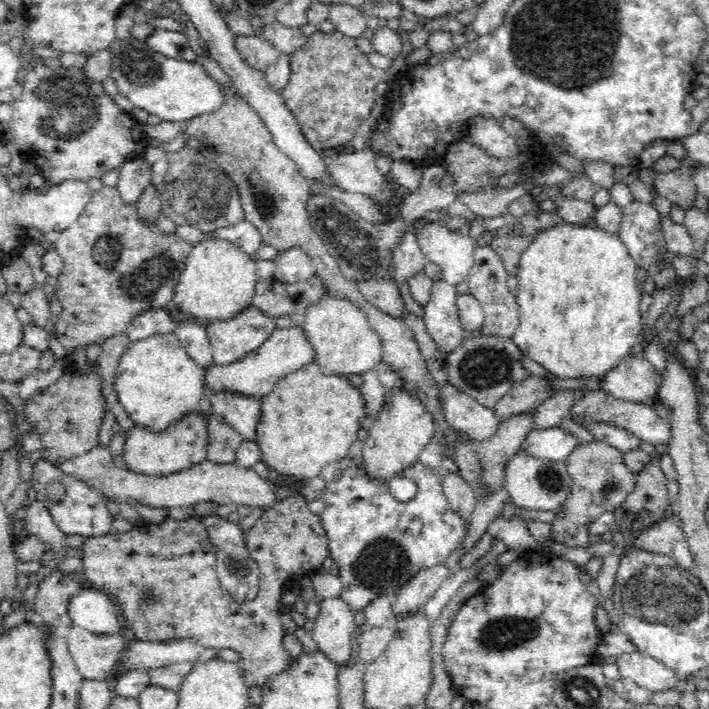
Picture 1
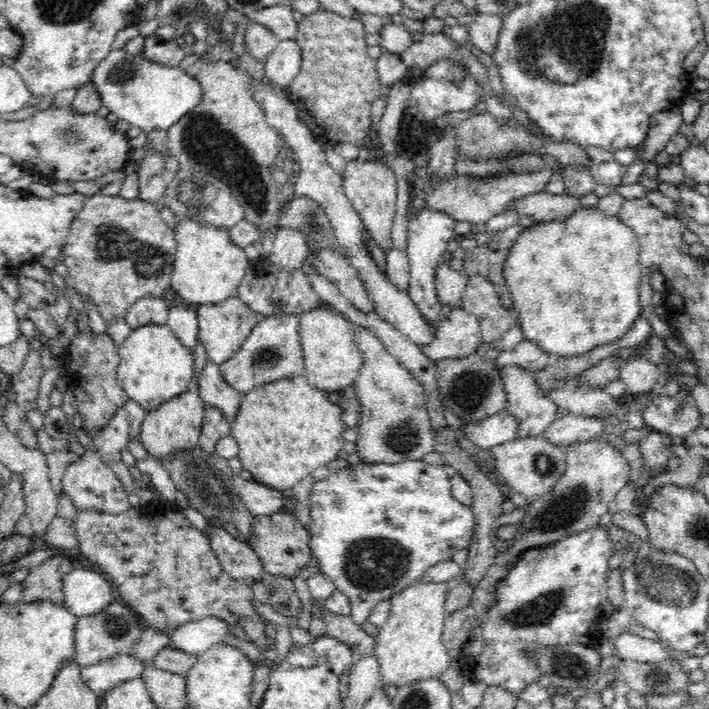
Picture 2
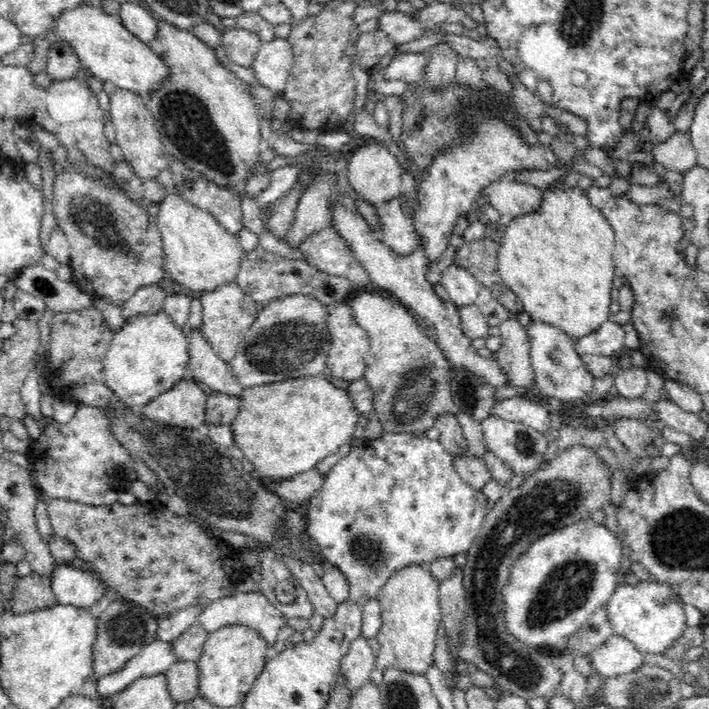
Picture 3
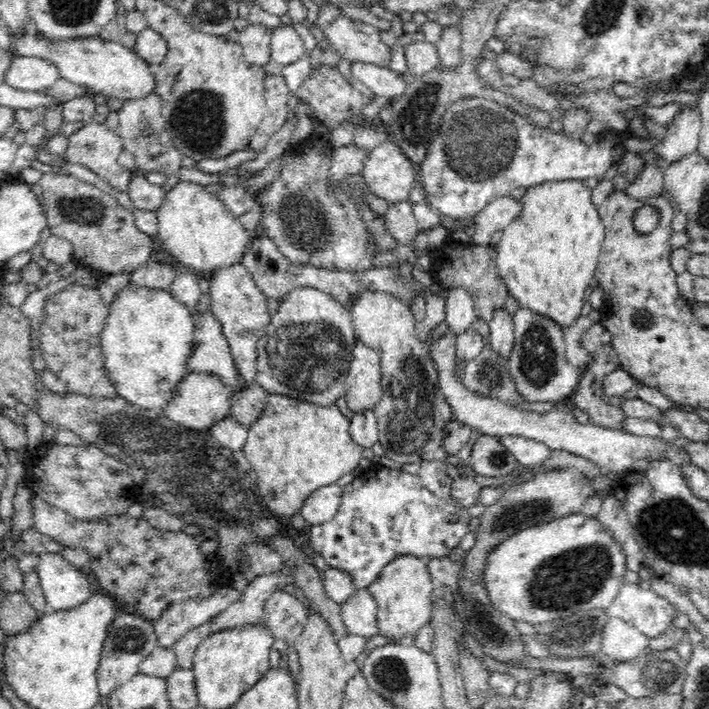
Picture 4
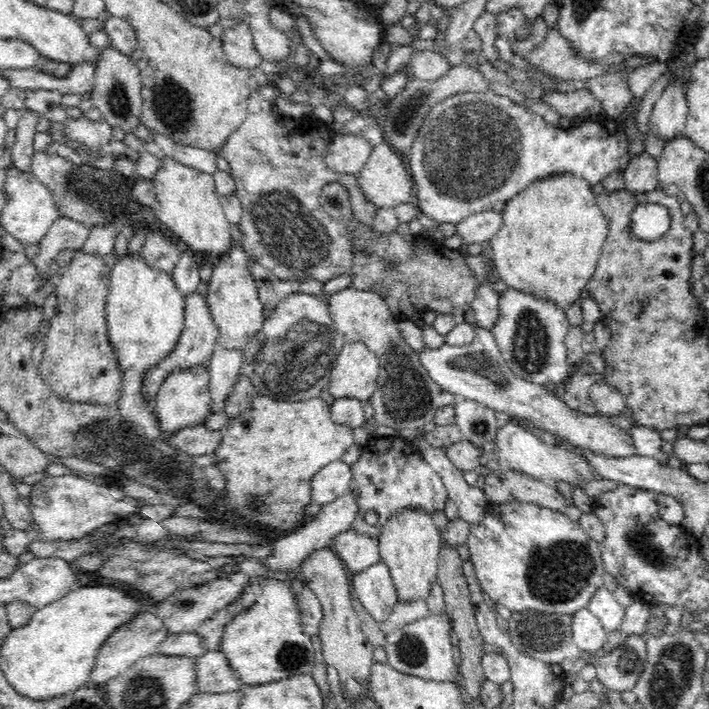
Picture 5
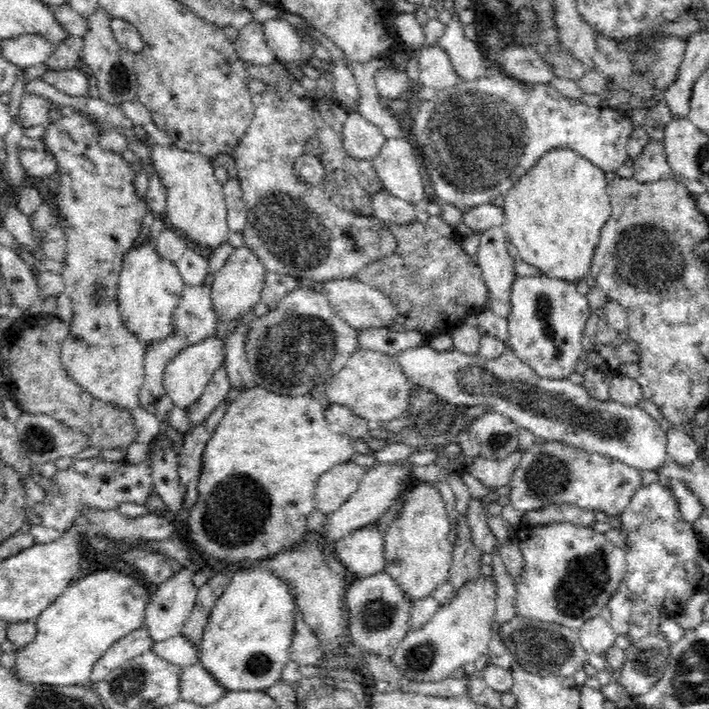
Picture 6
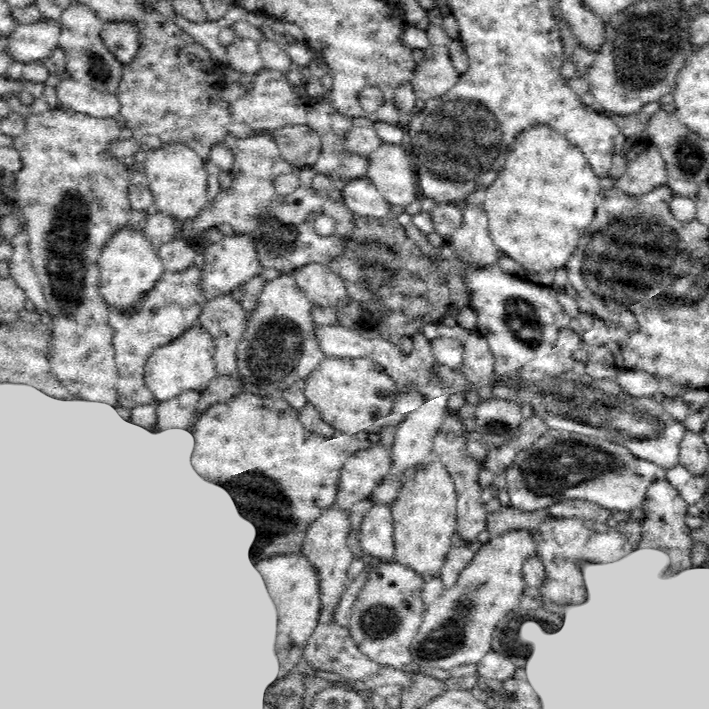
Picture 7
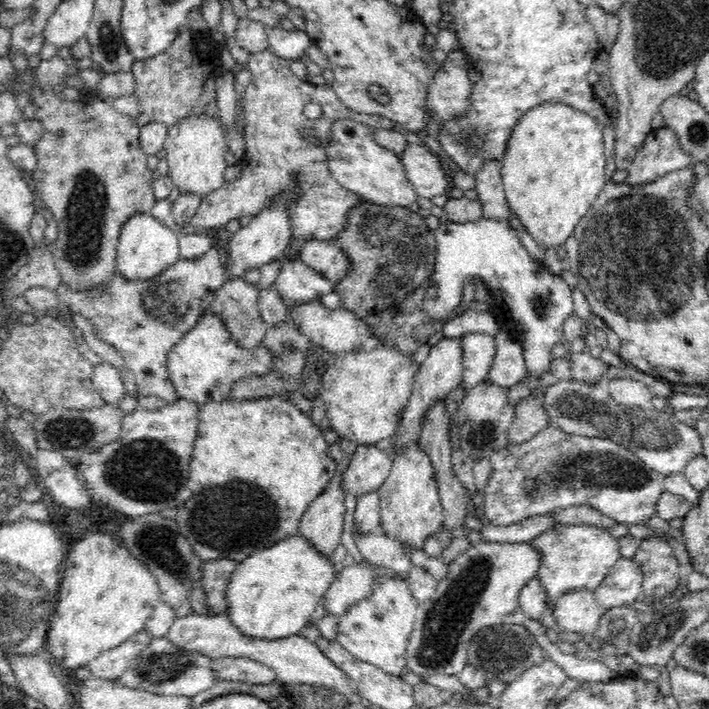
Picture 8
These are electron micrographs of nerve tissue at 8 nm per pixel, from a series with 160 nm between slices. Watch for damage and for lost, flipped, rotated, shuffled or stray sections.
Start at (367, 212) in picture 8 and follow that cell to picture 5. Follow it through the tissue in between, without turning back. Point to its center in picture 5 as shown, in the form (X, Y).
(430, 272)

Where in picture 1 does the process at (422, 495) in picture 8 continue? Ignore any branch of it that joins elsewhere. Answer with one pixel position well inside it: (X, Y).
(399, 681)

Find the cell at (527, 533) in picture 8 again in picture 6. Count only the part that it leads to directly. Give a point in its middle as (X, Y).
(481, 535)

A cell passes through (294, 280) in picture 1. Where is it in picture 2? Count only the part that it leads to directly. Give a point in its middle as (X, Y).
(289, 251)

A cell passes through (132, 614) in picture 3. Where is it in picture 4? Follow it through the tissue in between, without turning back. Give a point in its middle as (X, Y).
(129, 641)

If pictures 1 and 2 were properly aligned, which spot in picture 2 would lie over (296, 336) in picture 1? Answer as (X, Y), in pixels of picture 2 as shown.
(281, 339)

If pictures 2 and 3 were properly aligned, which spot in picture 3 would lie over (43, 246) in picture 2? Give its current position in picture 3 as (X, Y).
(42, 247)

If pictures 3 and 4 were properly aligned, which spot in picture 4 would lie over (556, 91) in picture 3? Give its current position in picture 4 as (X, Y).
(567, 99)

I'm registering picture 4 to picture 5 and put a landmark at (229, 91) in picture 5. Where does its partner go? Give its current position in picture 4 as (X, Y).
(248, 92)

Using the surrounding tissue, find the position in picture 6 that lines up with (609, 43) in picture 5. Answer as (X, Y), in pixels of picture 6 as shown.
(617, 45)

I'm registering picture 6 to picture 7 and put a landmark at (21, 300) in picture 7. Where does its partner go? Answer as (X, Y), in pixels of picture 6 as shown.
(47, 298)

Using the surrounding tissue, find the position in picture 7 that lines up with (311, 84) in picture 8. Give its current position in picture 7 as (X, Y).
(302, 92)

